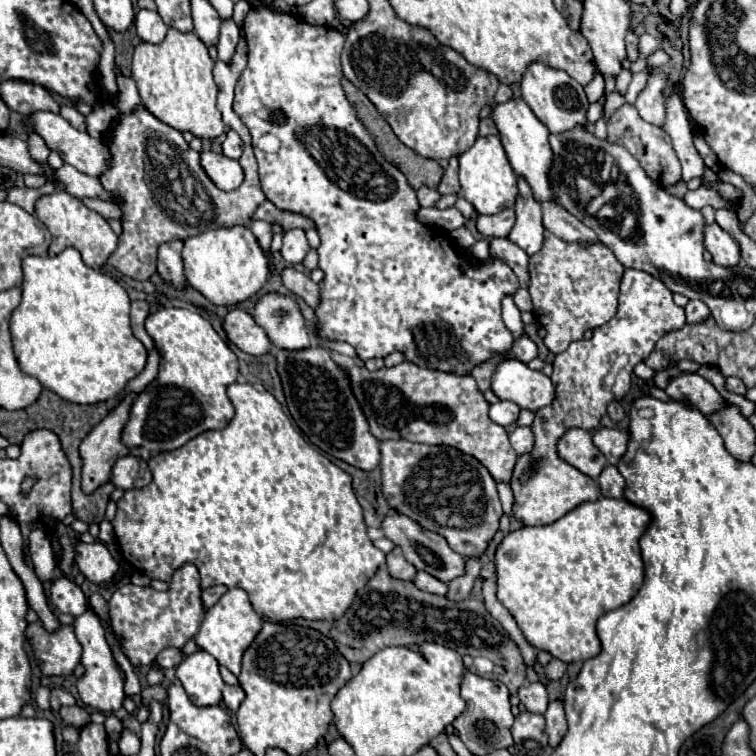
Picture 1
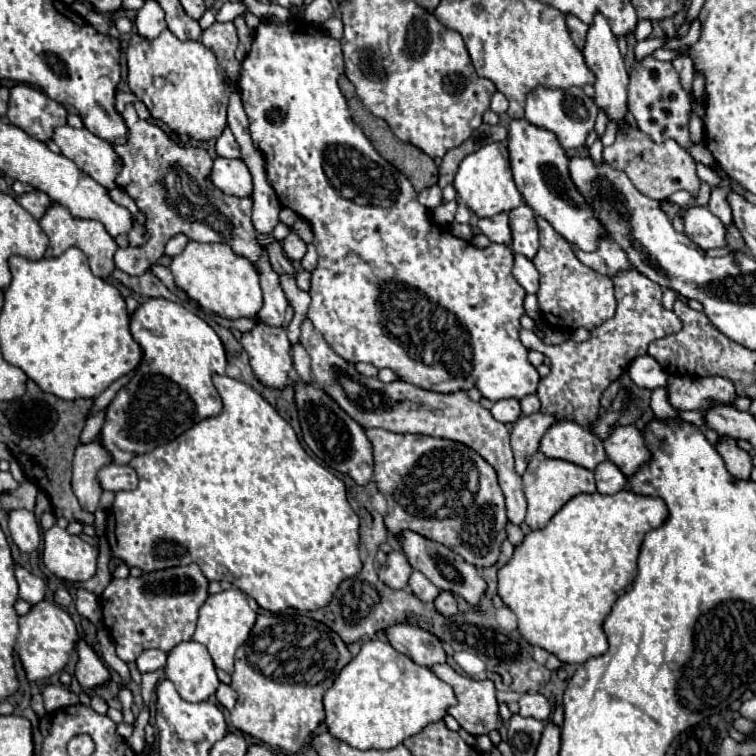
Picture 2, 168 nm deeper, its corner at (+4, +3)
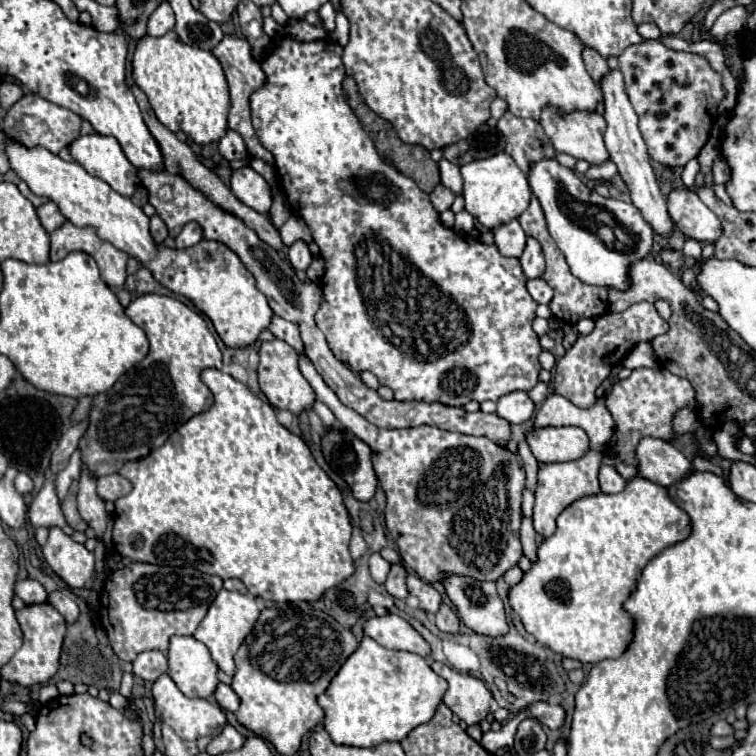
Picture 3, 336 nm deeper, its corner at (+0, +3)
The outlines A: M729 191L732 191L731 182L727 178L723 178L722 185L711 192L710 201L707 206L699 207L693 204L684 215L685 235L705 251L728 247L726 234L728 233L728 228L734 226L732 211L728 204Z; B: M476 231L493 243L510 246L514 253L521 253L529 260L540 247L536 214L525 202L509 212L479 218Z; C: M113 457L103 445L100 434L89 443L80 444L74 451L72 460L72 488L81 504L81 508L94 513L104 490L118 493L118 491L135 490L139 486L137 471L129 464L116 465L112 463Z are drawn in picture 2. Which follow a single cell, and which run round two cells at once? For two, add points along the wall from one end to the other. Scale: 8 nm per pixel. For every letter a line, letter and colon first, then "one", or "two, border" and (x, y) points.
A: two, border (706, 208), (717, 217), (727, 228)
B: two, border (508, 212), (511, 233), (510, 245)
C: two, border (111, 462), (105, 464), (96, 474), (100, 487), (103, 490)

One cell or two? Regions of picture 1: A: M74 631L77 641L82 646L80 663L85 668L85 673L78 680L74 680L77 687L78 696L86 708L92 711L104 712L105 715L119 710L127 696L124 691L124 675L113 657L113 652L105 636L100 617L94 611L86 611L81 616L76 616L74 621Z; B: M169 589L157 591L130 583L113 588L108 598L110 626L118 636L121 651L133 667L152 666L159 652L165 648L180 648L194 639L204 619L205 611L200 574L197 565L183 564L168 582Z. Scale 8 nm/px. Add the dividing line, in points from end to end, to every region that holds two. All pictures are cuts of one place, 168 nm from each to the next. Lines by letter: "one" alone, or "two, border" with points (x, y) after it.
A: one
B: one

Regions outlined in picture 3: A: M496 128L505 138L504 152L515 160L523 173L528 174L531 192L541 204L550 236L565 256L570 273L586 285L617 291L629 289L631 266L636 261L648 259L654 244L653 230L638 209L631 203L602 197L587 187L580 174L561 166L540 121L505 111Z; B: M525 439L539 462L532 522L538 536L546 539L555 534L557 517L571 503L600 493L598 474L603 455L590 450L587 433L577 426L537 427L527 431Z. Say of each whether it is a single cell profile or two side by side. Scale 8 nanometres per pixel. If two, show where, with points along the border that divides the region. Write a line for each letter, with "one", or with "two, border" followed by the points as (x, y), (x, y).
A: two, border (554, 158), (543, 157), (535, 161), (529, 167), (528, 174)
B: two, border (590, 451), (574, 460), (541, 462), (539, 464)

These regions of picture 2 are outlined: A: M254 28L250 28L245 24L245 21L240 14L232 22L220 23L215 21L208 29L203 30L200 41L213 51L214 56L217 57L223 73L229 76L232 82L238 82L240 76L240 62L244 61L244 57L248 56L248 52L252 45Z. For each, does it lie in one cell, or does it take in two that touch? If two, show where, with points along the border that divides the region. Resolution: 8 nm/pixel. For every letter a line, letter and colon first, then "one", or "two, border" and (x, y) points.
A: two, border (232, 21), (236, 28), (238, 39), (234, 56), (240, 61)

